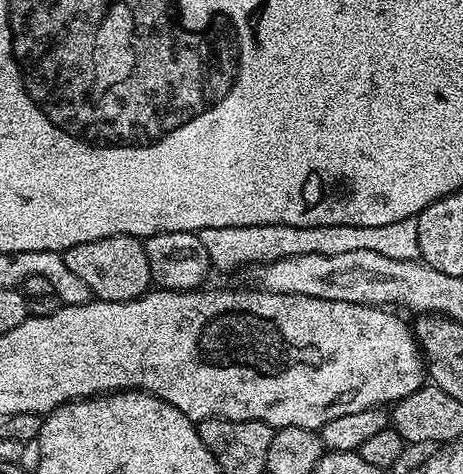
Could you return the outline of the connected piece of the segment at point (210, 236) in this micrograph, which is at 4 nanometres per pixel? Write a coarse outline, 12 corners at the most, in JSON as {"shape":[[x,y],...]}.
{"shape":[[415,218],[198,231],[212,267],[365,248],[416,261]]}

